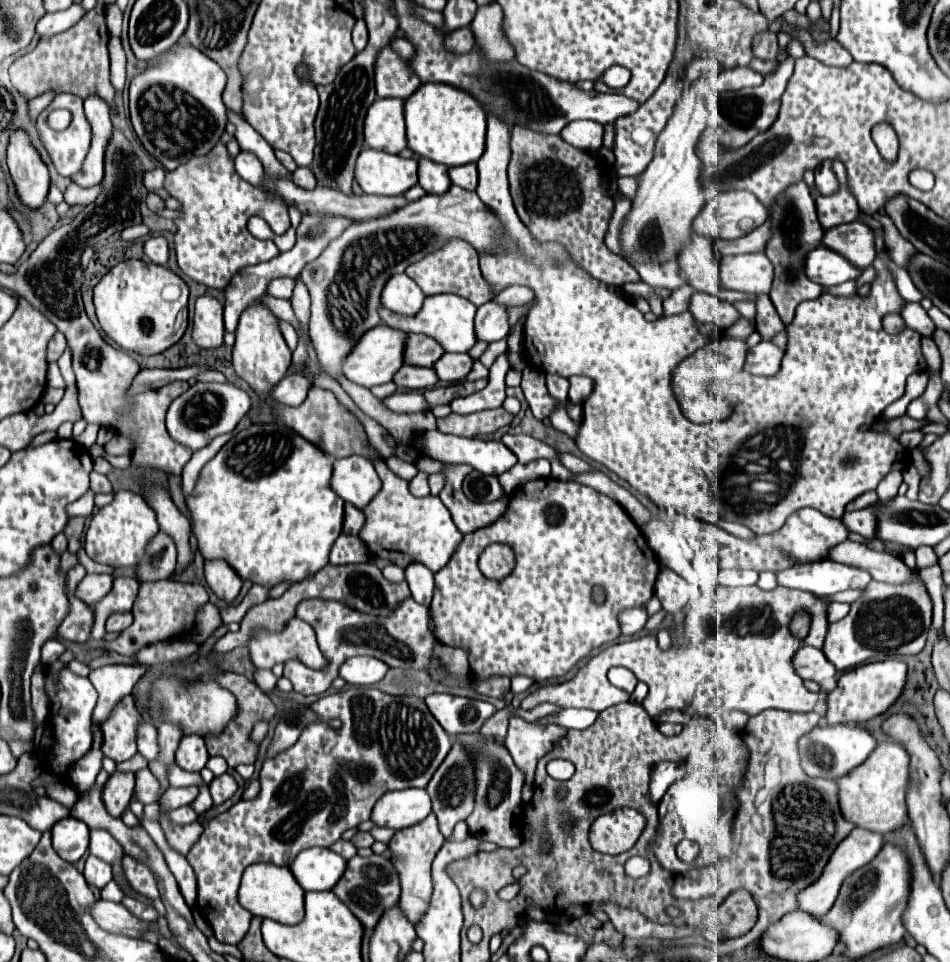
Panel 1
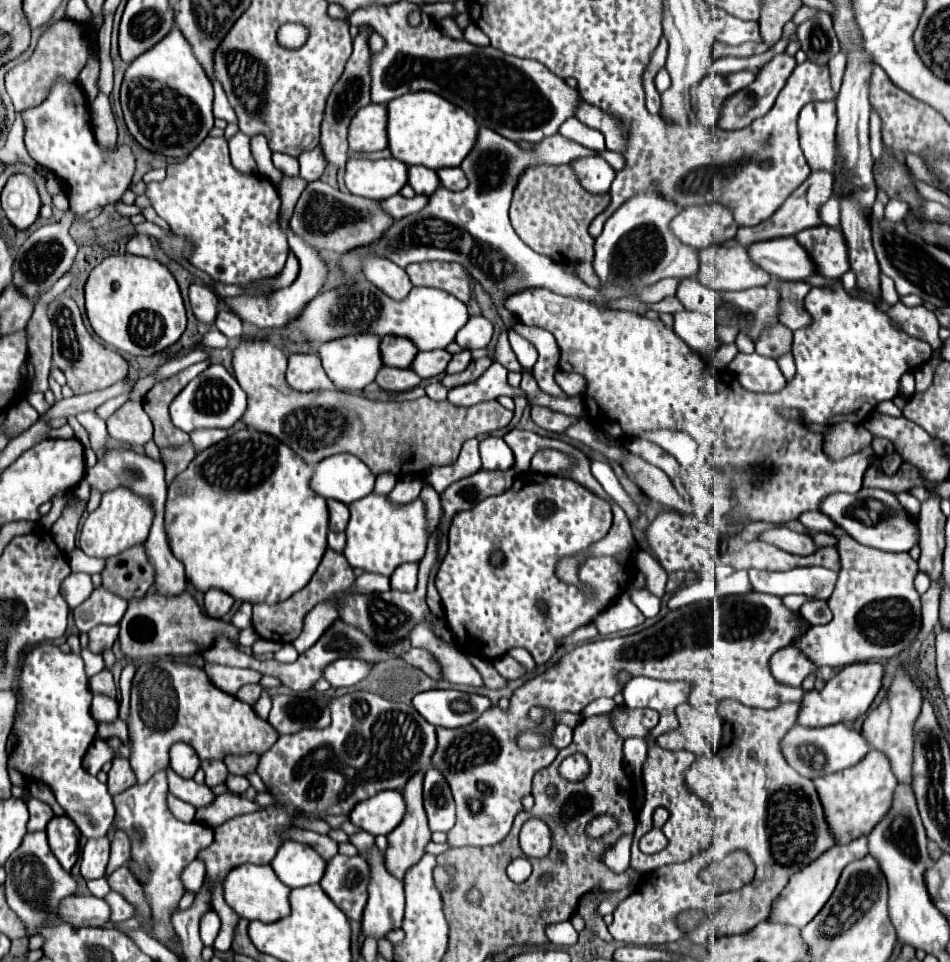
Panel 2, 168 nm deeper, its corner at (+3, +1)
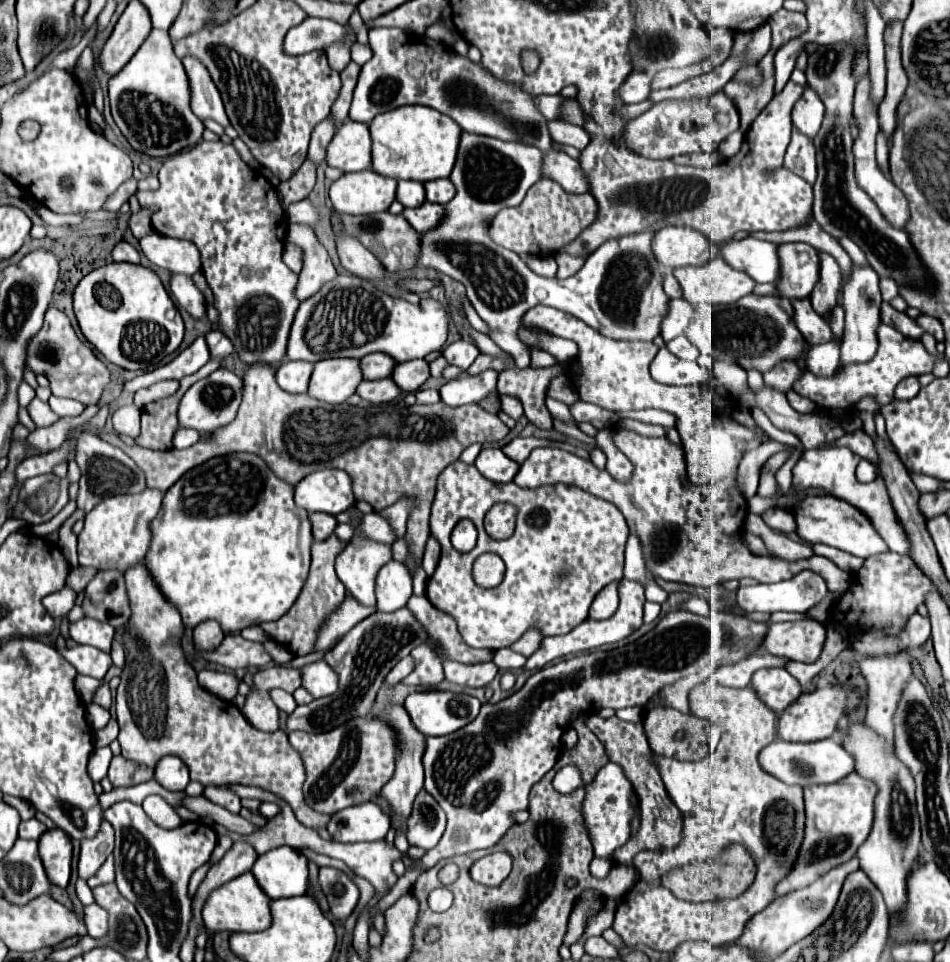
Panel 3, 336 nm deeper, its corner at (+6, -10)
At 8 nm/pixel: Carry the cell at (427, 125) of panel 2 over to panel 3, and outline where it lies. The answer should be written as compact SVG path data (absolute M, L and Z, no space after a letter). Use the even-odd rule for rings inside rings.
M400 106L386 114L378 114L370 122L372 134L372 170L394 180L438 180L448 178L458 154L462 136L460 126L428 106Z

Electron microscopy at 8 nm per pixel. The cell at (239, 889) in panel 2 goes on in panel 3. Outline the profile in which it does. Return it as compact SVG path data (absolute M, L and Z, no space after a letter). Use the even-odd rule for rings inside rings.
M246 872L238 878L234 878L232 882L226 882L224 886L216 888L202 910L202 918L208 930L212 932L220 932L220 930L228 930L228 932L260 932L266 930L268 926L272 926L272 914L270 914L270 896L266 892L262 892L262 888L258 886L256 878L252 876L252 872Z

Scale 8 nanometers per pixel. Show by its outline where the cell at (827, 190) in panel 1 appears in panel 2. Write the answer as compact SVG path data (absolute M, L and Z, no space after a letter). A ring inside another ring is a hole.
M807 103L797 121L799 143L811 169L825 169L833 173L833 147L835 147L837 113L835 103Z

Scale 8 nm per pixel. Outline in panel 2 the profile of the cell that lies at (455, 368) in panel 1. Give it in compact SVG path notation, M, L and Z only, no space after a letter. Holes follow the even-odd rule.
M433 349L429 353L417 353L411 369L421 377L421 379L431 379L439 373L445 373L445 367L449 363L451 355L445 349Z

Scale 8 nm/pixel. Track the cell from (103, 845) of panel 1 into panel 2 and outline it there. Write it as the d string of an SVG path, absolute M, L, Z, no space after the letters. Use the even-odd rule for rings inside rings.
M49 643L35 645L21 663L17 693L21 701L17 703L13 719L13 741L7 753L7 765L29 781L45 783L65 815L87 839L107 835L115 817L113 799L107 793L107 785L99 783L99 779L89 775L81 765L97 733L97 723L89 713L93 695L87 685L81 655L63 653L57 645Z

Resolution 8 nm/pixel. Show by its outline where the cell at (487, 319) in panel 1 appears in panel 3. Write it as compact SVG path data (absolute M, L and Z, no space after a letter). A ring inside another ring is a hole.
M460 338L458 342L452 342L450 346L444 348L444 358L454 364L460 366L462 370L468 370L468 366L476 360L476 356L480 354L480 350L476 348L476 344L468 338Z

